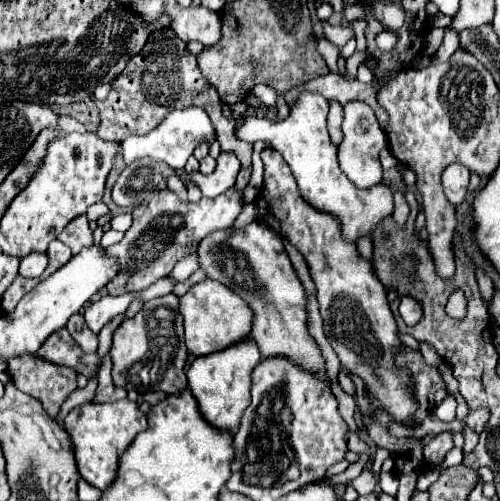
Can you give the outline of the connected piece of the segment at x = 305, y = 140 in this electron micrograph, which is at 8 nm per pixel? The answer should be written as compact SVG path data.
M307 91L299 95L285 121L269 120L266 117L247 117L243 125L235 129L235 137L245 143L267 141L273 149L277 149L291 167L303 199L307 199L307 203L319 209L337 215L343 225L343 237L355 243L357 237L371 235L375 225L379 225L383 217L393 213L393 191L385 183L375 185L371 189L357 189L347 179L347 175L339 171L337 147L333 145L327 133L327 111L329 111L327 99Z

